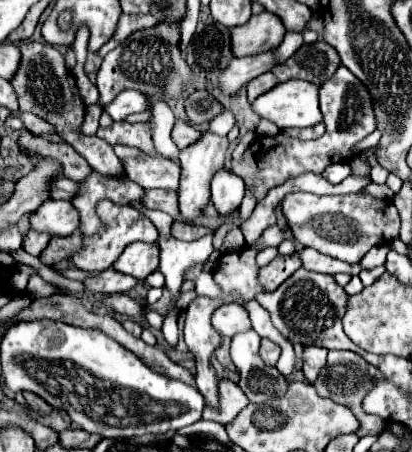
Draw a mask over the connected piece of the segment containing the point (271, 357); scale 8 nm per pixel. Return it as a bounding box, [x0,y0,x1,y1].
[261,339,281,367]

